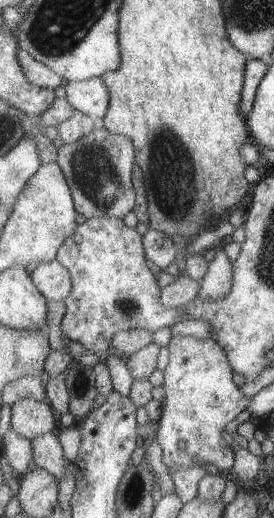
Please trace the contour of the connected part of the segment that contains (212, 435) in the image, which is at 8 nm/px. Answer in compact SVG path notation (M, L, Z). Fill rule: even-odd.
M193 335L189 336L174 336L173 340L170 344L171 349L171 362L169 366L165 370L165 383L163 386L166 389L166 398L164 402L164 410L162 413L162 417L157 422L158 431L155 436L155 440L160 445L162 449L162 462L169 468L169 470L175 469L179 470L179 468L197 468L197 466L205 466L205 464L214 464L216 465L221 472L226 472L229 468L233 468L235 466L235 453L237 453L238 448L236 446L225 446L225 442L223 442L223 438L226 438L227 426L235 420L235 418L239 418L243 412L250 408L251 398L247 398L245 394L243 394L243 390L237 386L237 383L240 381L239 378L236 377L236 373L234 370L234 366L229 358L229 353L221 346L221 343L215 338L213 339L201 339L200 337L196 337Z

